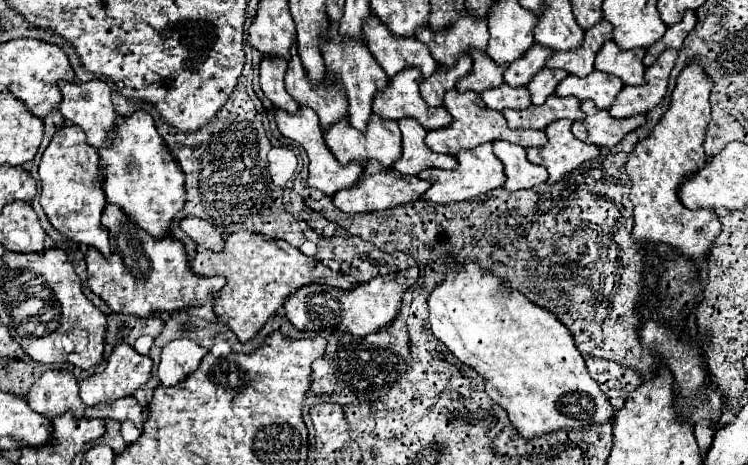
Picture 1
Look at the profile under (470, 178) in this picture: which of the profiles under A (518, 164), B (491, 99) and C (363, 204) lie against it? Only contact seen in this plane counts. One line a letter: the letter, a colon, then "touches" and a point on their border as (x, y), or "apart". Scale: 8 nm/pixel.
A: touches (500, 161)
B: apart
C: touches (425, 180)

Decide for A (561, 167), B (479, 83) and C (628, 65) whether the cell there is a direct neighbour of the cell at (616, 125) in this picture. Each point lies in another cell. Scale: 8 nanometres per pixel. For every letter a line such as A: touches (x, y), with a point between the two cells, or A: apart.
A: touches (579, 138)
B: apart
C: apart

